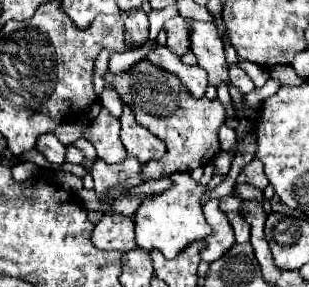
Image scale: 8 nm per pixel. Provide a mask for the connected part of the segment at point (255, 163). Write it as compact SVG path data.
M253 159L247 167L243 167L243 171L237 177L237 183L249 183L263 191L269 185L269 181L263 173L263 163L259 163L259 159Z

